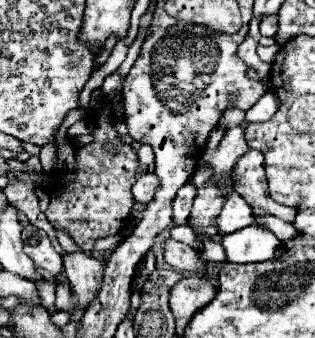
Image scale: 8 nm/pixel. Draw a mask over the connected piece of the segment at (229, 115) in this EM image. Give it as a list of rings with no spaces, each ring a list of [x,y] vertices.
[[[228,108],[228,110],[222,114],[222,118],[220,118],[220,126],[228,130],[230,126],[242,124],[242,120],[244,120],[244,112],[242,112],[242,110],[236,110],[236,108]]]

